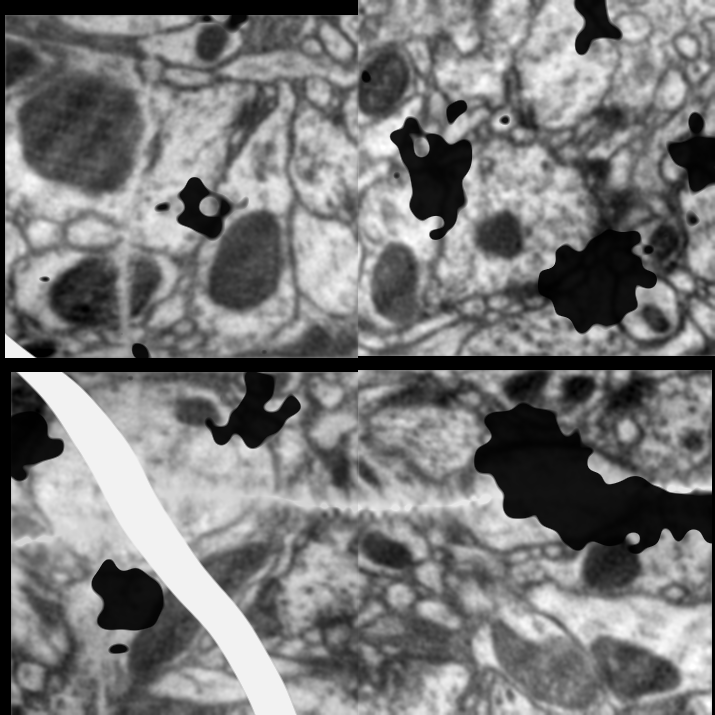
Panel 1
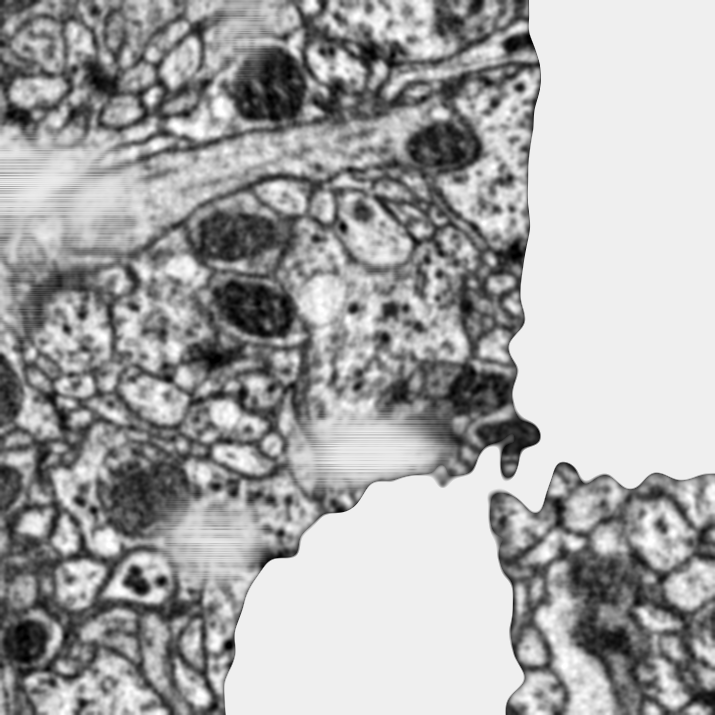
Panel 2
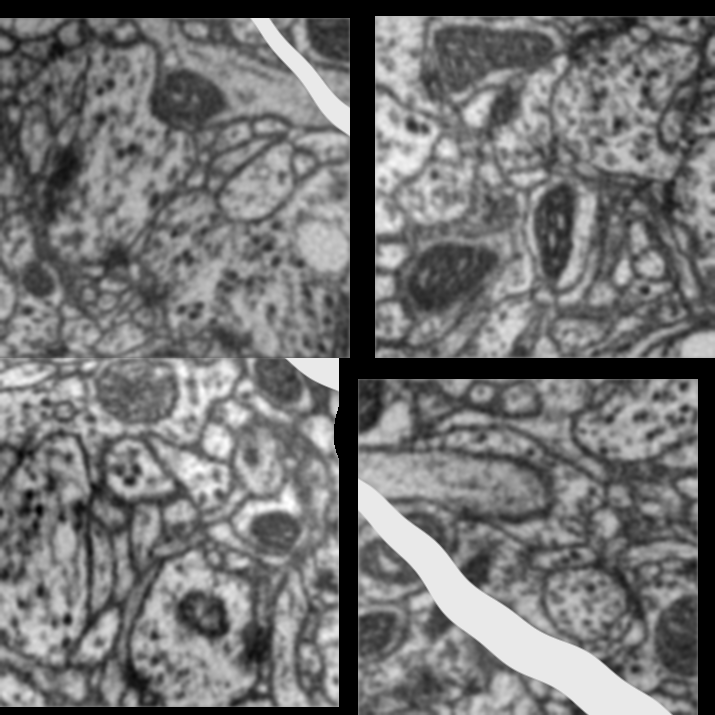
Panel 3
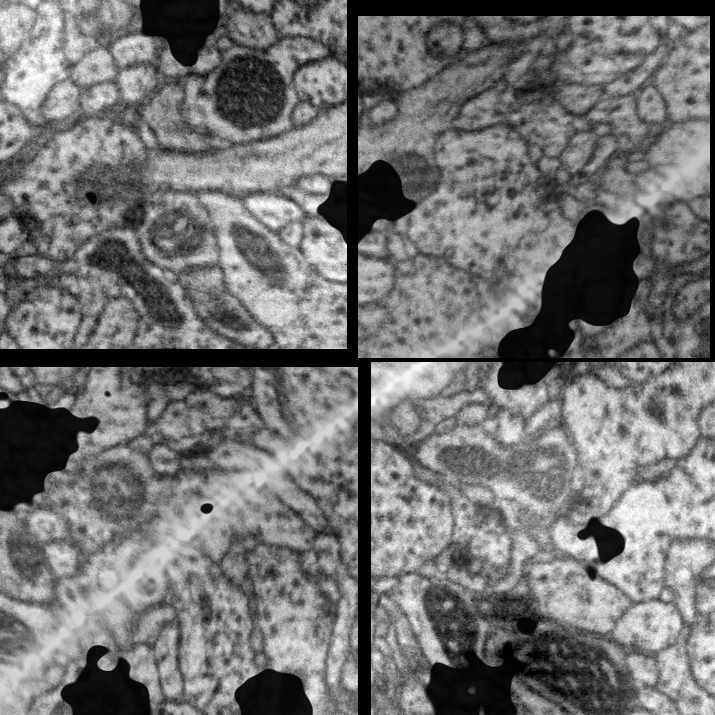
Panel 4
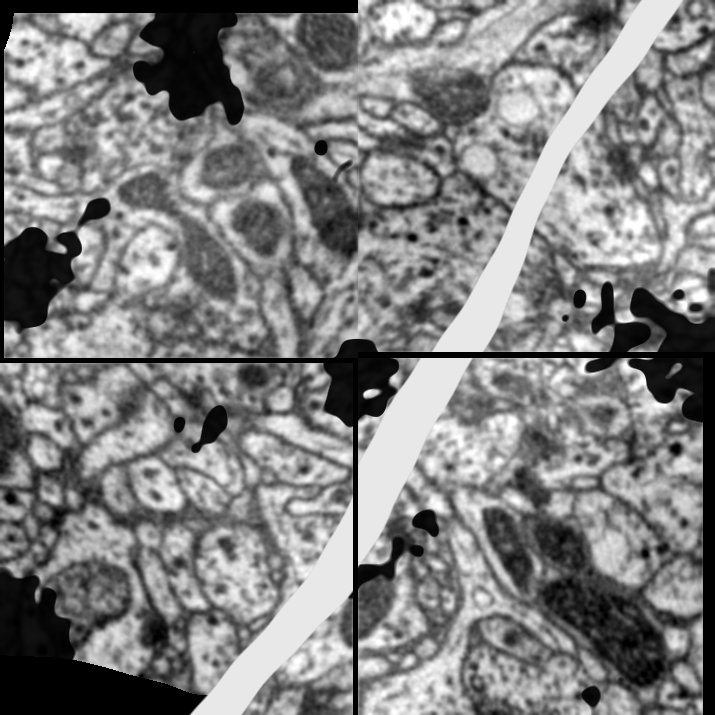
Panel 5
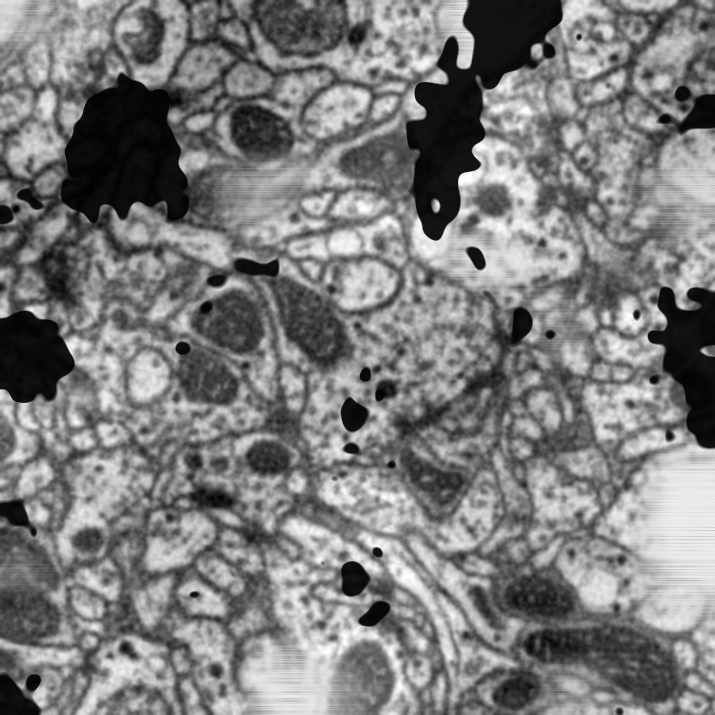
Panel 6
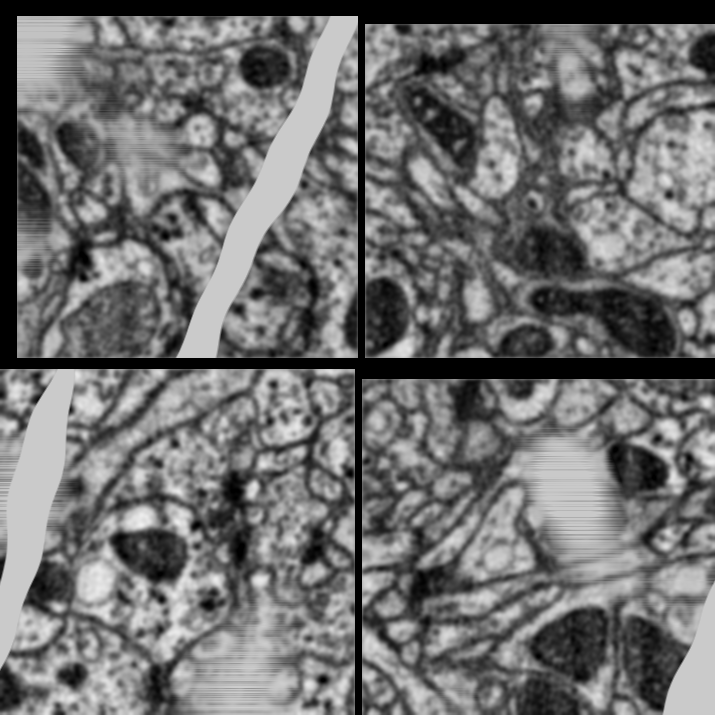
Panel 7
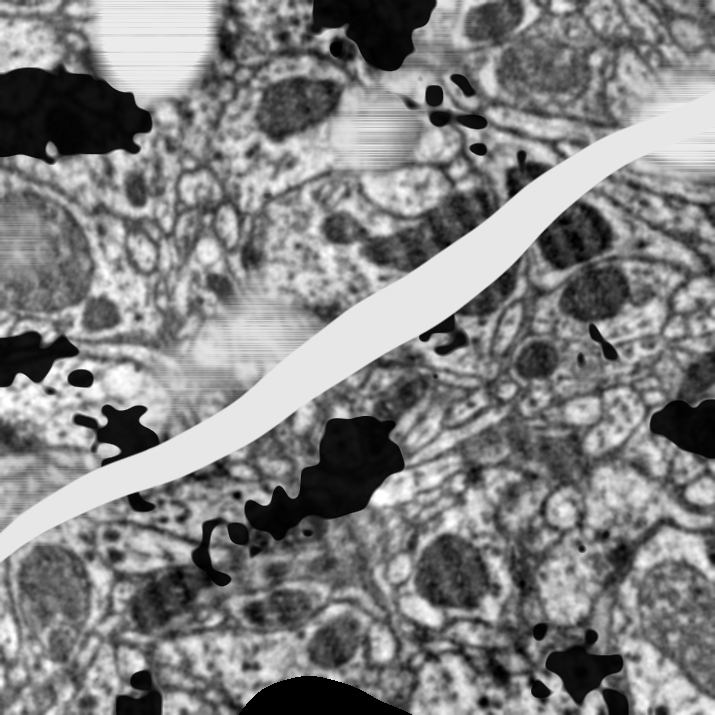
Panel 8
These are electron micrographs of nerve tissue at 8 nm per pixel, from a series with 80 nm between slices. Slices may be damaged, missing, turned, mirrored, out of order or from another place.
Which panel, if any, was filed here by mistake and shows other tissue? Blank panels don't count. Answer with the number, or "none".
1

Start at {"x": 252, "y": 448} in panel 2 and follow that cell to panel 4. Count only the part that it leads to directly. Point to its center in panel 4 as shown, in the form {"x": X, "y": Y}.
{"x": 229, "y": 454}

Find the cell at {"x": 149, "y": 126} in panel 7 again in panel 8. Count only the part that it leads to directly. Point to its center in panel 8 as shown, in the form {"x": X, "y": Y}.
{"x": 579, "y": 411}

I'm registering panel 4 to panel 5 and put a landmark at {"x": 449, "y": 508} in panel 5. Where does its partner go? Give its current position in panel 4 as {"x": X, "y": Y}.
{"x": 385, "y": 582}

